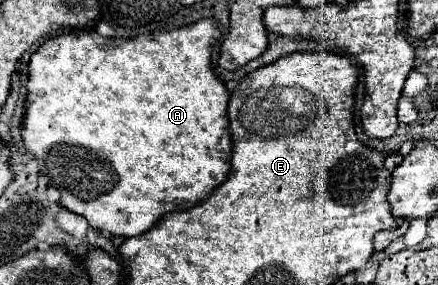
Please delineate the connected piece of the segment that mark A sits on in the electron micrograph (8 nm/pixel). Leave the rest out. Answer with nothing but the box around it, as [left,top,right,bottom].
[22,20,232,236]

